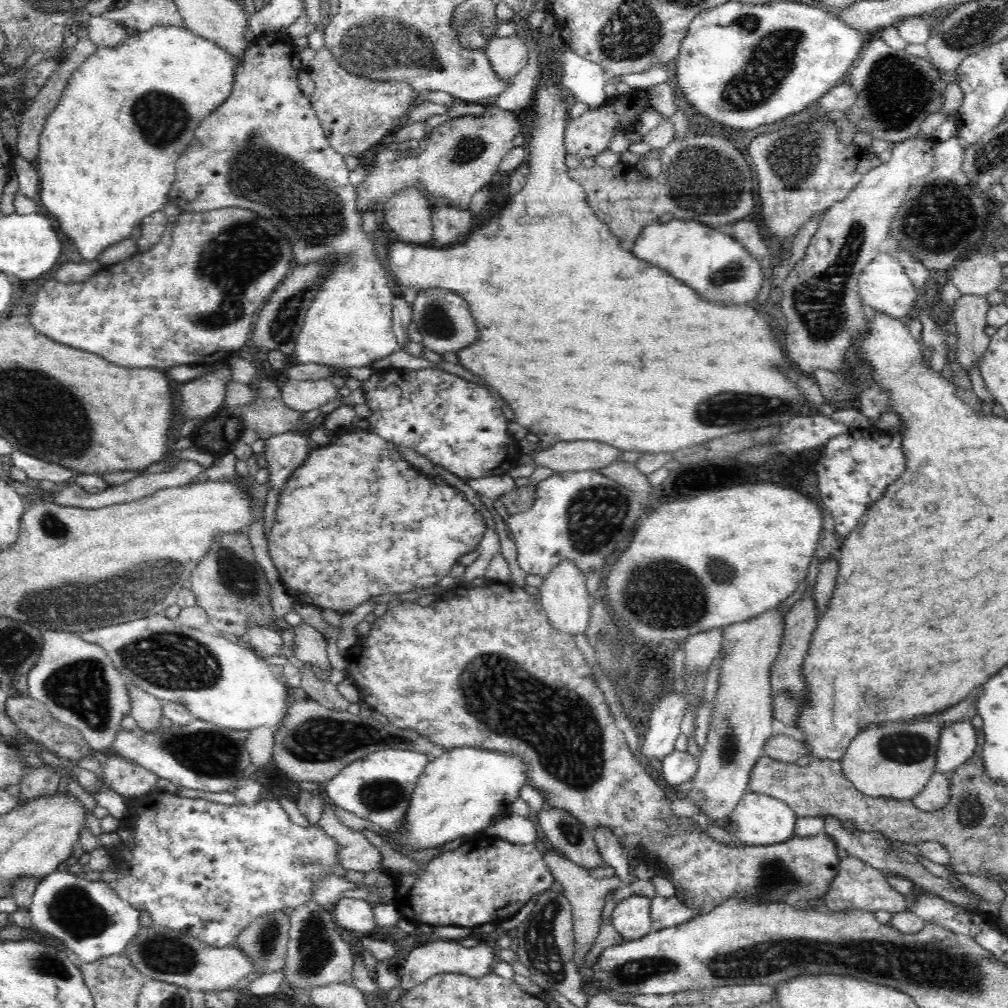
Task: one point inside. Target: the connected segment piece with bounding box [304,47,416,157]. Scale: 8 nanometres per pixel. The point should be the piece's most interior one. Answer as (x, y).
(356, 113)

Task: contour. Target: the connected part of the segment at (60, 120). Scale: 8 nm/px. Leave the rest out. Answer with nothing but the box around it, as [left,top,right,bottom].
[37,26,239,261]

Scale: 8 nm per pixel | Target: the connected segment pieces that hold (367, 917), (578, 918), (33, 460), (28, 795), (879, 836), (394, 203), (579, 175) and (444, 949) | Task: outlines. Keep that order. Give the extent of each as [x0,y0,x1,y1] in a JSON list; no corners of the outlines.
[[331,897,376,932],[542,849,623,970],[11,449,73,483],[19,766,61,802],[823,815,976,910],[384,186,433,246],[567,132,756,251],[402,940,502,992]]

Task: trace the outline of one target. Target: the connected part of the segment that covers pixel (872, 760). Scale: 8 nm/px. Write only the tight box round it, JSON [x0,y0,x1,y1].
[840,720,942,801]

